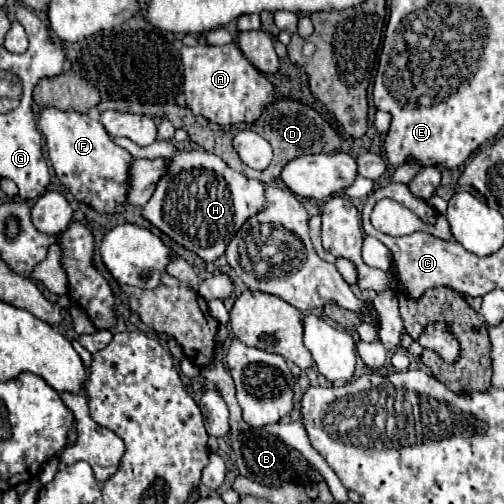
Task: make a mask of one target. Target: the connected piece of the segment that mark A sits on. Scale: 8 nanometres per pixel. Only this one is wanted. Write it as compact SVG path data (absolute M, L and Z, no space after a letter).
M234 42L224 44L224 46L204 46L204 44L198 44L194 48L184 46L180 54L182 54L182 66L184 66L184 96L194 116L202 116L220 126L242 124L242 122L252 124L260 116L260 108L264 108L264 104L276 98L272 84L244 58L244 54Z

